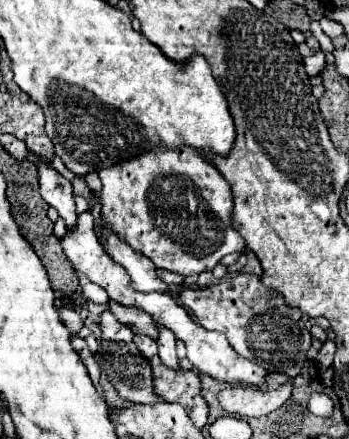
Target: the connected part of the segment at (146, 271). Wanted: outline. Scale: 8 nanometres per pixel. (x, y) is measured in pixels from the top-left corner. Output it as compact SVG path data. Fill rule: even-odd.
M106 227L102 231L102 239L106 243L106 253L126 269L126 273L132 281L132 287L136 287L138 291L146 291L146 293L148 291L168 291L170 293L170 287L158 277L156 267L148 257L144 257L138 251L134 251L132 247L128 247Z

